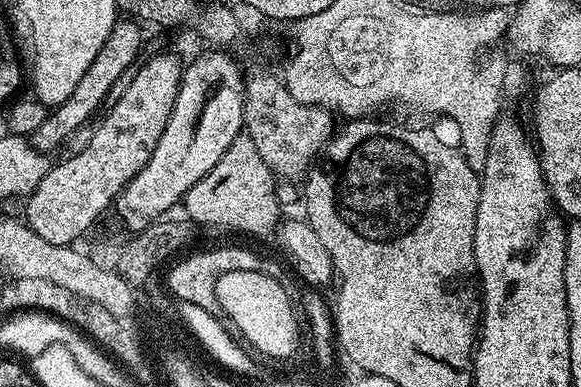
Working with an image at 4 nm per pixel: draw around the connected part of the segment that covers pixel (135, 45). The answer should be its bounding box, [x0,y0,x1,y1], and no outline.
[30,20,141,155]

